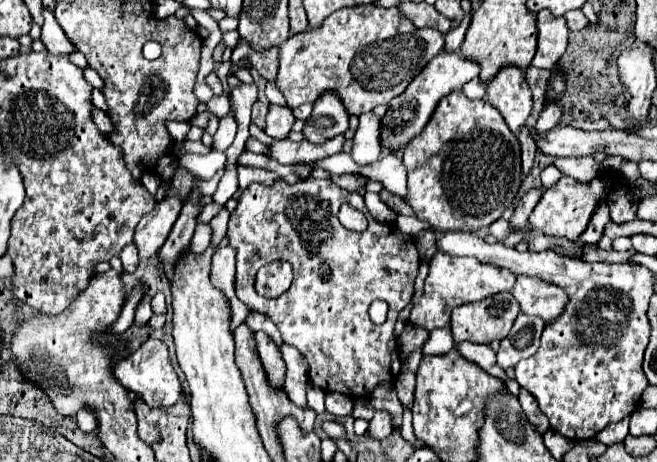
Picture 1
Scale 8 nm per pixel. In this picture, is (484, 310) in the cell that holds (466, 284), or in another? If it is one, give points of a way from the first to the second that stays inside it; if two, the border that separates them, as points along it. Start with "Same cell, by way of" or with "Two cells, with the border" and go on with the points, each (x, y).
Two cells, with the border (450, 329), (452, 325), (451, 315), (455, 307), (460, 307), (465, 305), (465, 303), (483, 301), (483, 299), (497, 293), (511, 292)

